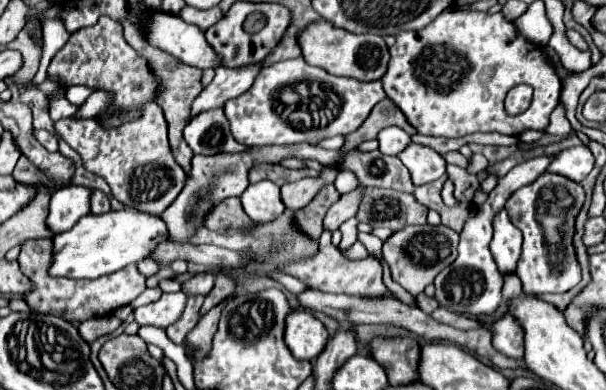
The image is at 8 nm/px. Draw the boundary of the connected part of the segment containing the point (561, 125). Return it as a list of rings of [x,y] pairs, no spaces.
[[[559,103],[559,107],[551,113],[551,123],[549,123],[549,127],[547,127],[547,133],[561,135],[561,137],[565,137],[565,135],[571,133],[571,123],[569,123],[569,119],[565,117],[565,107],[563,107],[563,103]]]

